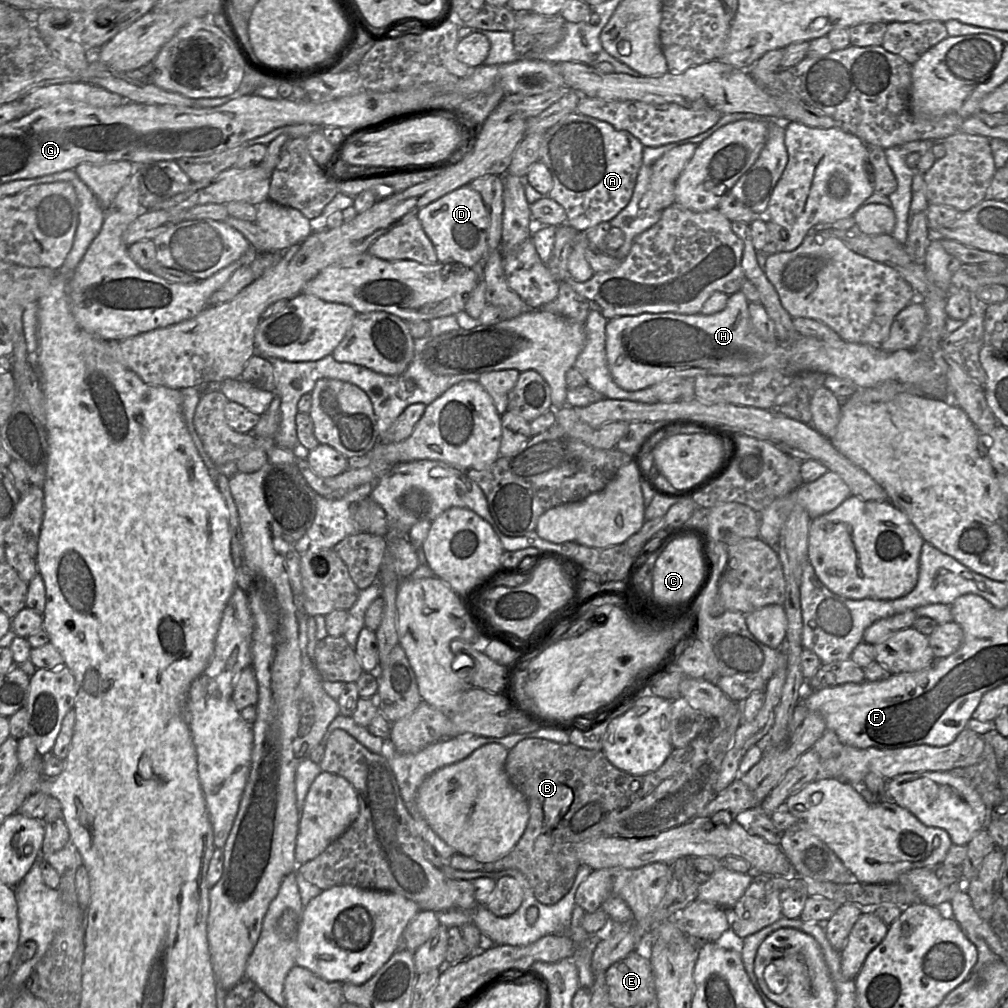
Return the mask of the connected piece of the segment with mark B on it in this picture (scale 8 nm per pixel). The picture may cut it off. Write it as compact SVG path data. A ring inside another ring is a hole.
M732 702L724 715L717 718L708 718L704 724L704 728L702 729L702 731L693 740L691 740L683 748L673 748L665 762L656 771L644 775L632 775L617 769L607 760L606 756L602 751L587 750L575 746L571 743L559 744L541 738L530 738L522 740L518 742L511 750L508 751L508 755L504 765L505 772L510 782L523 794L528 803L529 820L522 837L520 838L516 846L508 854L494 862L482 863L471 857L455 853L449 861L449 865L453 869L466 872L495 872L506 869L518 870L521 873L523 873L527 878L528 882L530 883L533 889L535 898L544 905L553 905L559 900L561 900L569 892L575 881L577 871L581 866L581 862L576 854L577 844L601 837L650 838L652 836L658 835L663 831L682 825L691 820L693 817L695 817L695 815L699 811L701 811L716 795L715 783L718 779L722 761L725 757L725 754L727 753L727 751L733 743L736 730L741 724L741 722L741 703Z

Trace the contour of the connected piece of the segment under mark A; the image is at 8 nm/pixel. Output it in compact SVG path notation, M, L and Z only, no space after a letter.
M572 112L562 118L558 123L549 128L543 136L541 146L539 149L539 161L544 163L548 170L551 173L553 180L553 187L548 193L548 197L558 202L566 211L567 221L566 223L570 225L577 231L585 232L589 228L592 228L604 221L610 221L613 219L622 209L624 209L629 201L631 200L633 190L635 187L635 183L637 180L638 172L642 165L642 157L643 157L643 144L631 133L626 130L618 130L614 128L608 122L598 120L596 118L586 116L583 114L579 114L578 112Z

